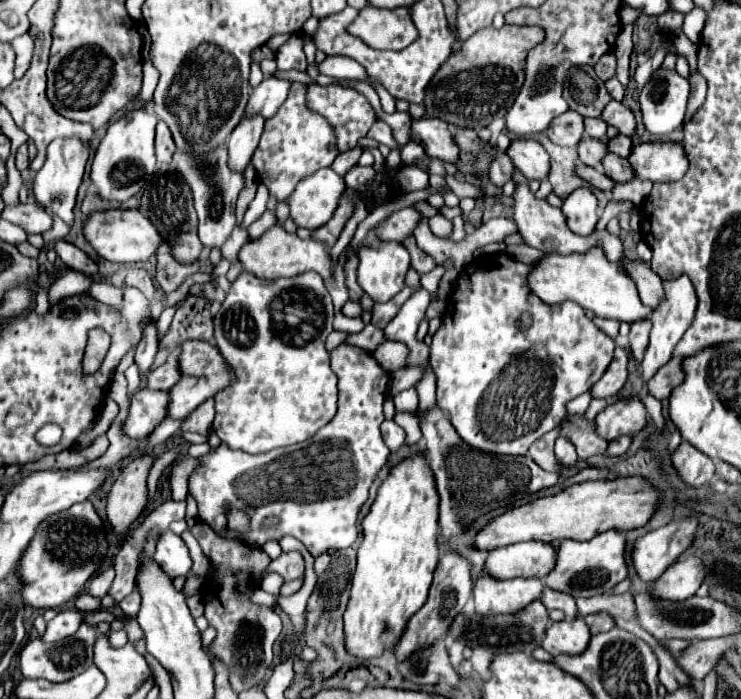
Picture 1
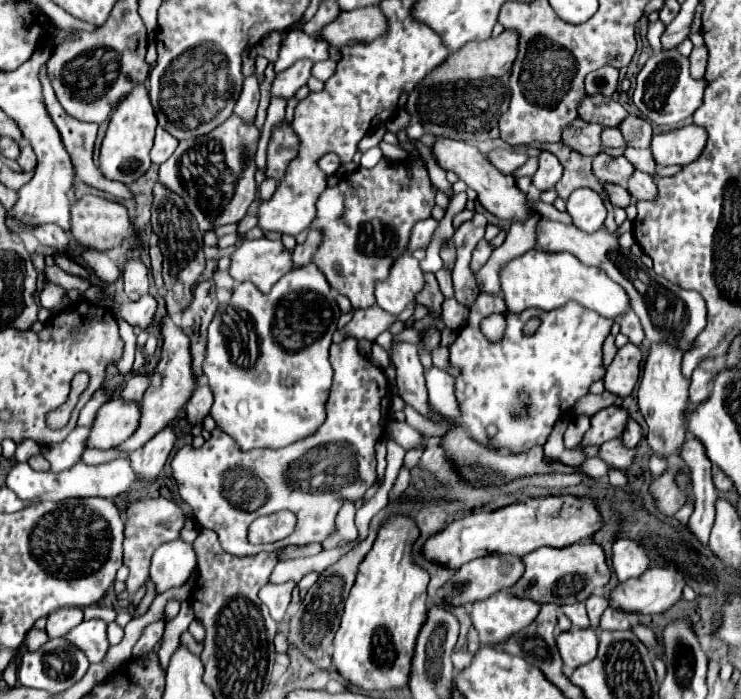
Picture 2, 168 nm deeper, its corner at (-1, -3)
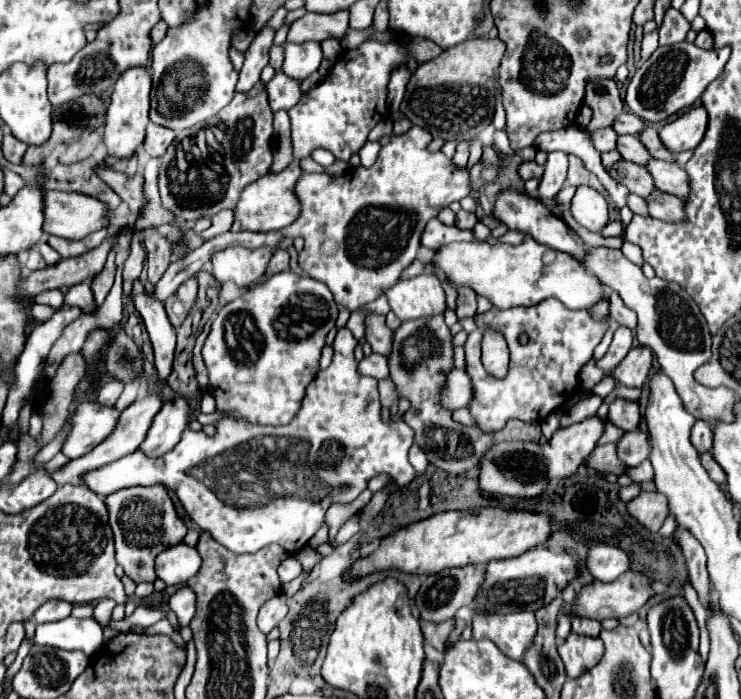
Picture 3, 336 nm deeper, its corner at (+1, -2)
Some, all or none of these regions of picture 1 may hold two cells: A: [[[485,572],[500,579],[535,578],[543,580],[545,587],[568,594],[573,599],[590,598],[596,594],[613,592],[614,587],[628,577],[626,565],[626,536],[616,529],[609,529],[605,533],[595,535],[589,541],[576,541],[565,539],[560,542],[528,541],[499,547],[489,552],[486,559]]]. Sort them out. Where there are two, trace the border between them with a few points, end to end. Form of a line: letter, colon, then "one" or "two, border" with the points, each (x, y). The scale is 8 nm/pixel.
A: two, border (559, 542), (555, 564), (544, 580)

